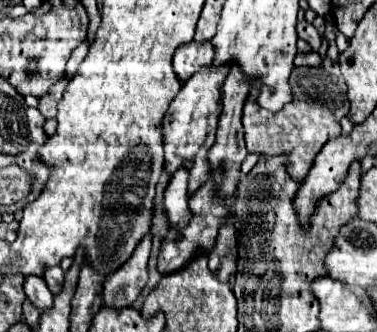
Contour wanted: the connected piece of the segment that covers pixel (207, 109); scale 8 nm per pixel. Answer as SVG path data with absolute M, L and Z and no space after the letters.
M211 64L203 66L197 74L193 74L171 102L167 116L163 118L163 140L165 140L165 168L169 174L179 166L187 166L191 170L191 192L195 192L205 180L209 172L207 150L215 142L217 118L221 114L221 86L229 74L227 64Z

